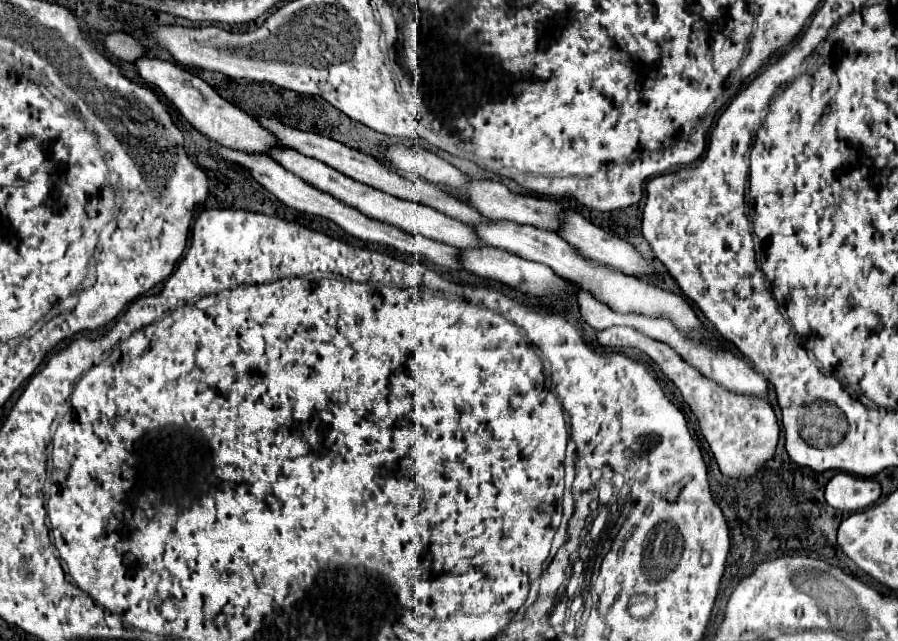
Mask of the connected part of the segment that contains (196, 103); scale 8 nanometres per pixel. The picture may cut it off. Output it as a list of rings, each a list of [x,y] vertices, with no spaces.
[[[140,57],[134,61],[134,65],[136,65],[138,75],[146,83],[158,87],[164,93],[164,97],[182,113],[182,117],[190,121],[190,125],[194,125],[200,133],[216,139],[218,143],[232,149],[250,151],[250,153],[266,153],[268,147],[278,145],[274,135],[266,131],[264,127],[260,127],[256,119],[252,119],[248,113],[244,113],[236,105],[222,99],[206,81],[184,71],[180,65],[162,61],[162,59],[150,59],[150,57]]]

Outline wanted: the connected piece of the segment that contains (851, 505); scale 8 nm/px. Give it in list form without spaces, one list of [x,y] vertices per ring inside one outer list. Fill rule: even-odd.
[[[850,473],[834,475],[826,485],[826,501],[840,511],[860,511],[874,505],[880,497],[880,485],[874,479]]]

